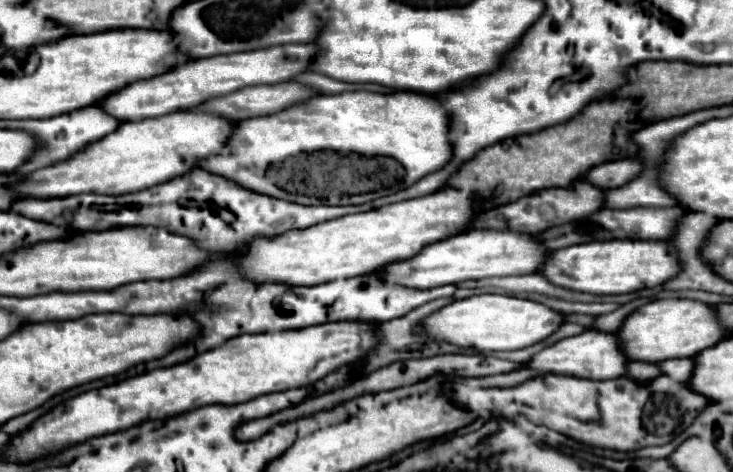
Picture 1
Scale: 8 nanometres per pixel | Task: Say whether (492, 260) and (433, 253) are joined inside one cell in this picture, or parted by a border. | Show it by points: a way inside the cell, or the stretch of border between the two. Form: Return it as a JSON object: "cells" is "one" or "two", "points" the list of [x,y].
{"cells":"one","points":[[490,265]]}

